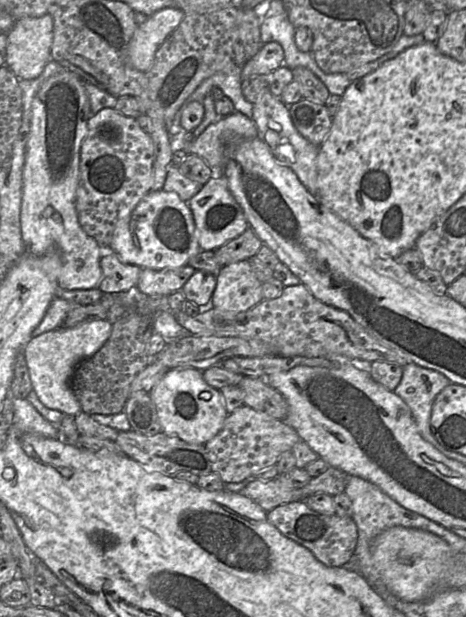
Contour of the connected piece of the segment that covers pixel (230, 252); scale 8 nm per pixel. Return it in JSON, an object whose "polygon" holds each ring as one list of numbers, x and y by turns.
{"polygon":[[248,227,241,235,214,250,214,256,223,267,255,256,262,244,253,229]]}

